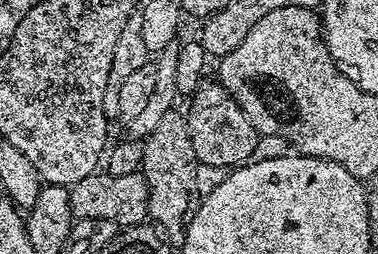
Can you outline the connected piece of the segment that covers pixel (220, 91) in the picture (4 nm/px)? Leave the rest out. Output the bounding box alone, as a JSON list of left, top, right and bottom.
[185,82,260,169]

